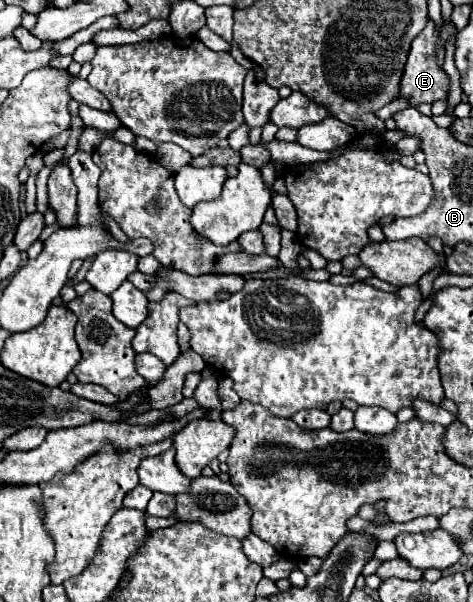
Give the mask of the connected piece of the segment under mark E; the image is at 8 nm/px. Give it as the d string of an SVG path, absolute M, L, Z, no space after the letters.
M431 18L427 20L427 26L423 28L423 32L419 36L415 36L411 42L411 50L409 50L407 64L405 64L401 82L399 82L399 96L397 98L407 98L409 106L421 106L425 102L433 104L437 100L447 100L451 78L443 70L443 66L437 64L437 42L443 40L443 44L447 46L451 42L451 36L455 36L455 34L457 34L457 28L451 20L443 20L441 26L437 26Z

